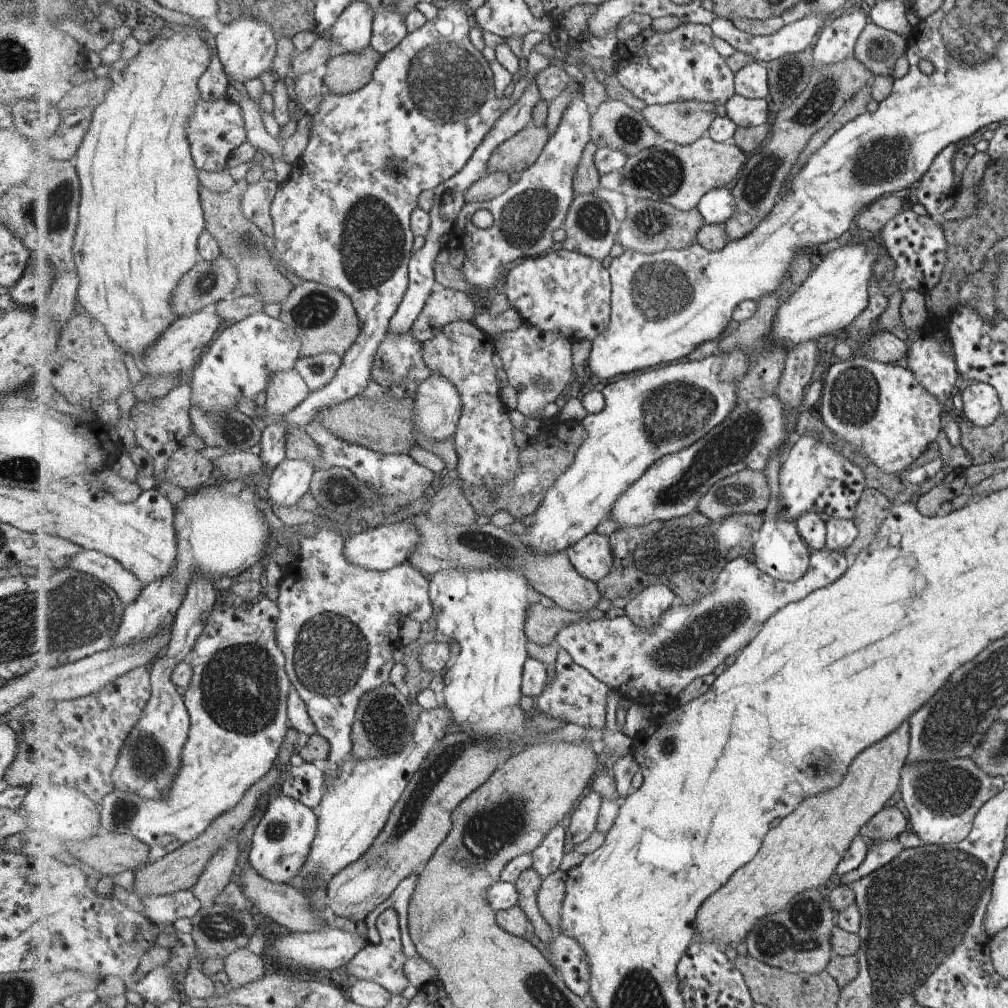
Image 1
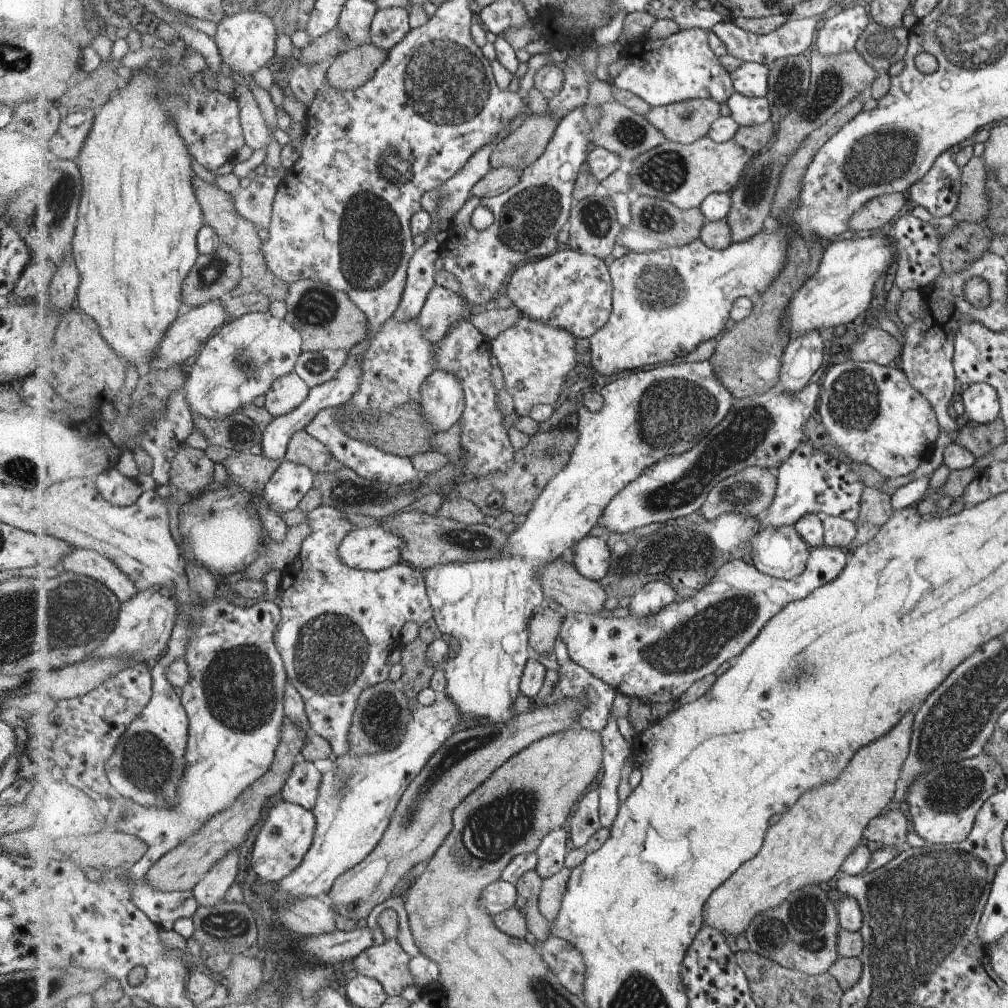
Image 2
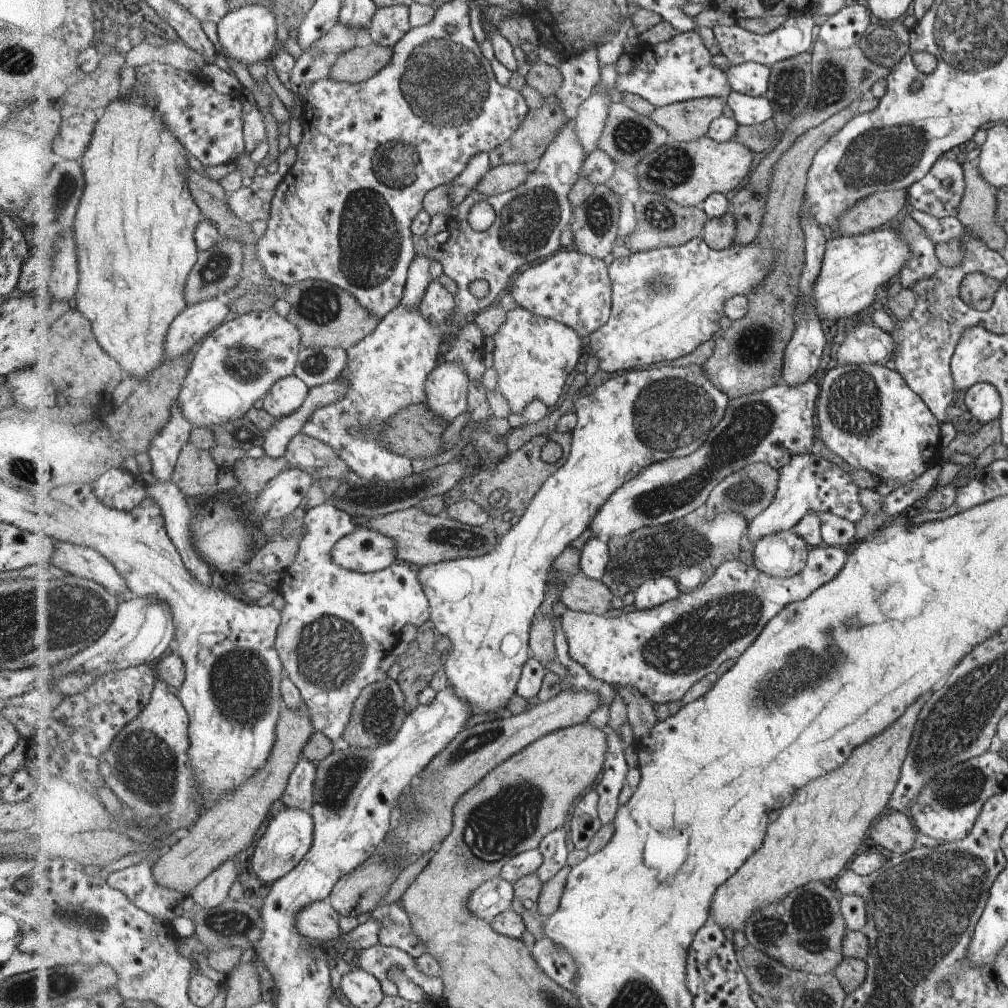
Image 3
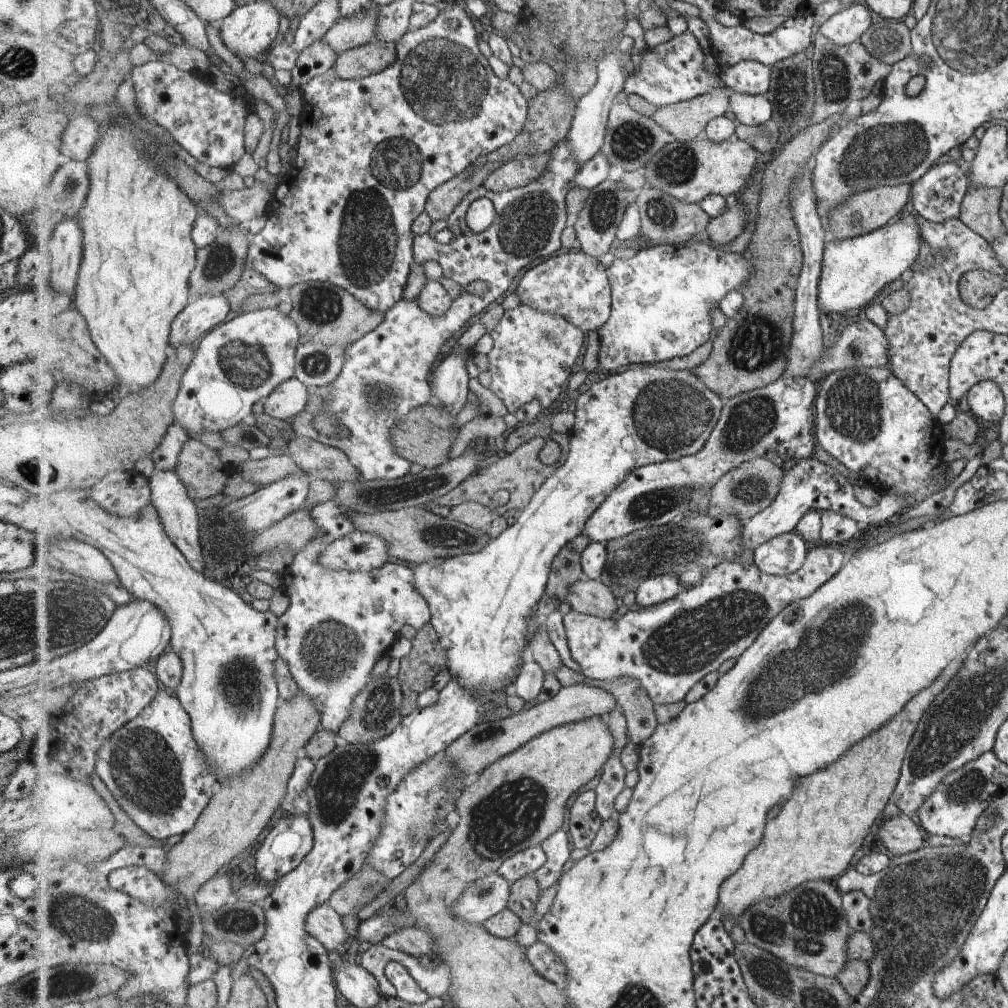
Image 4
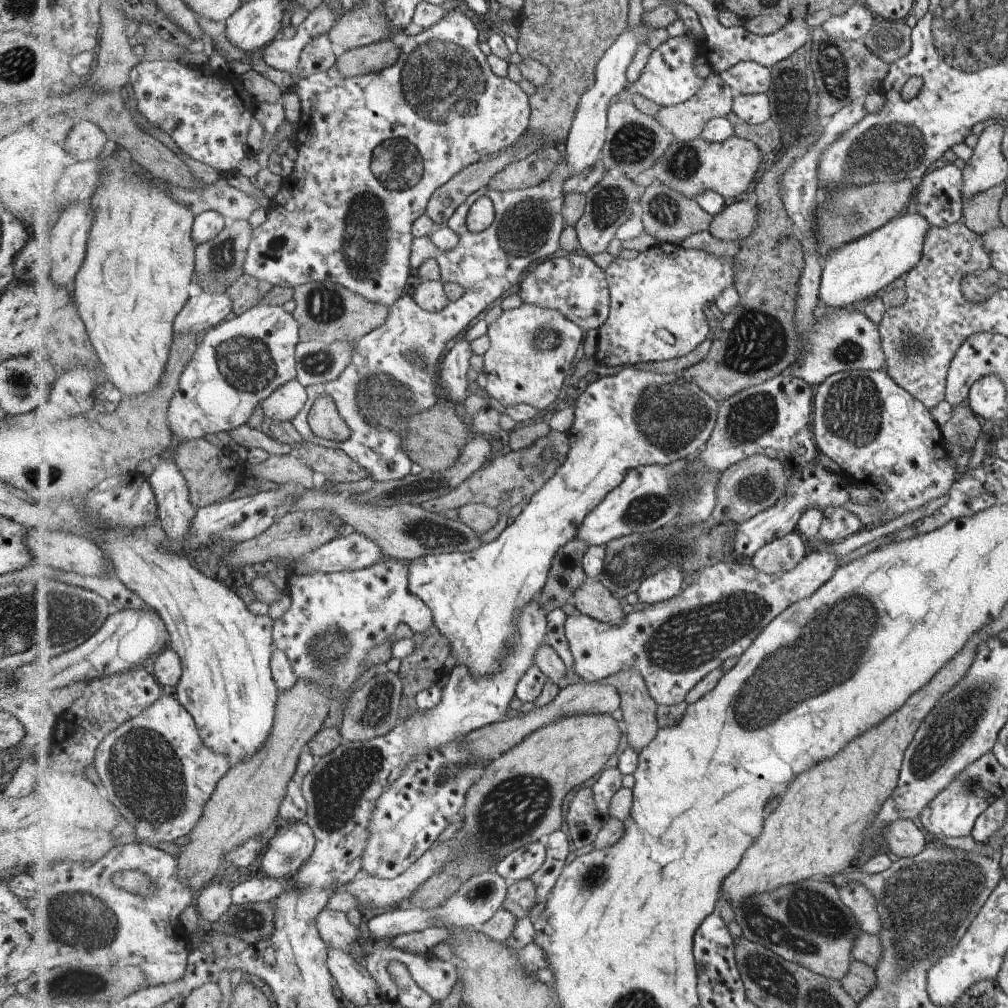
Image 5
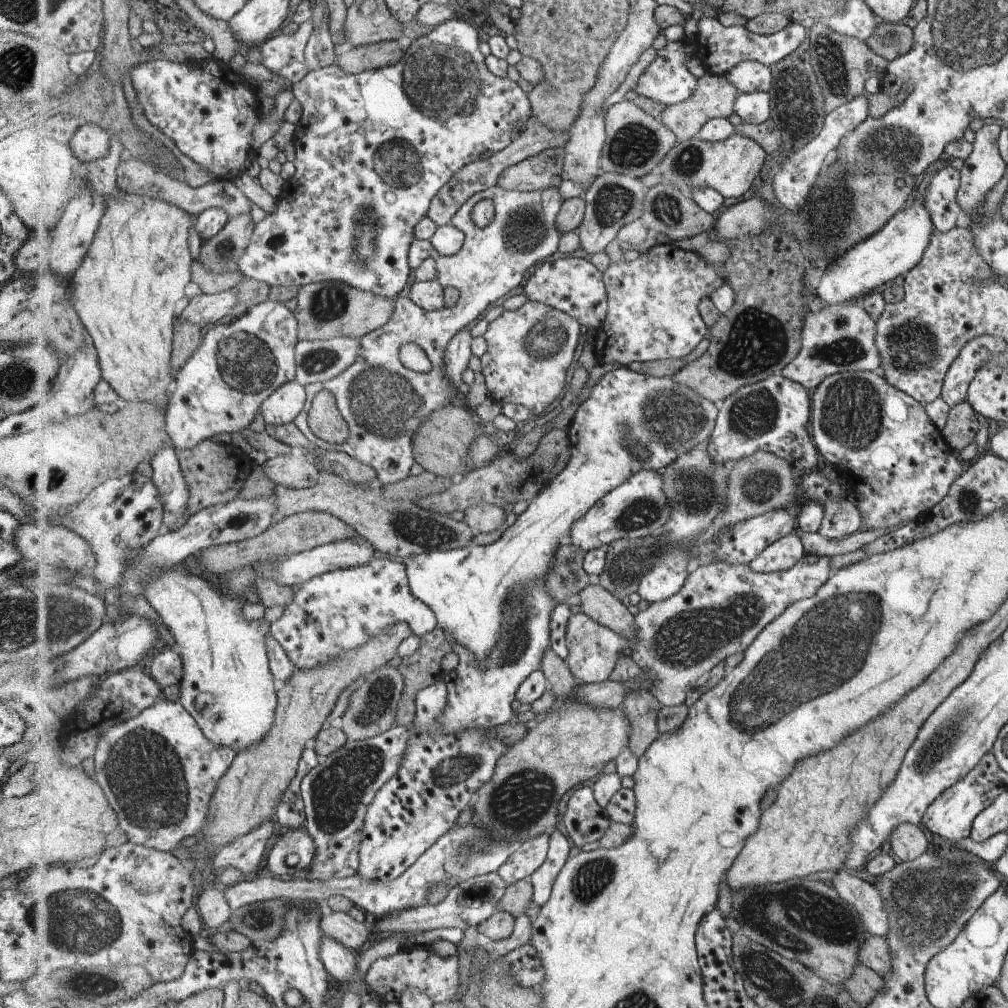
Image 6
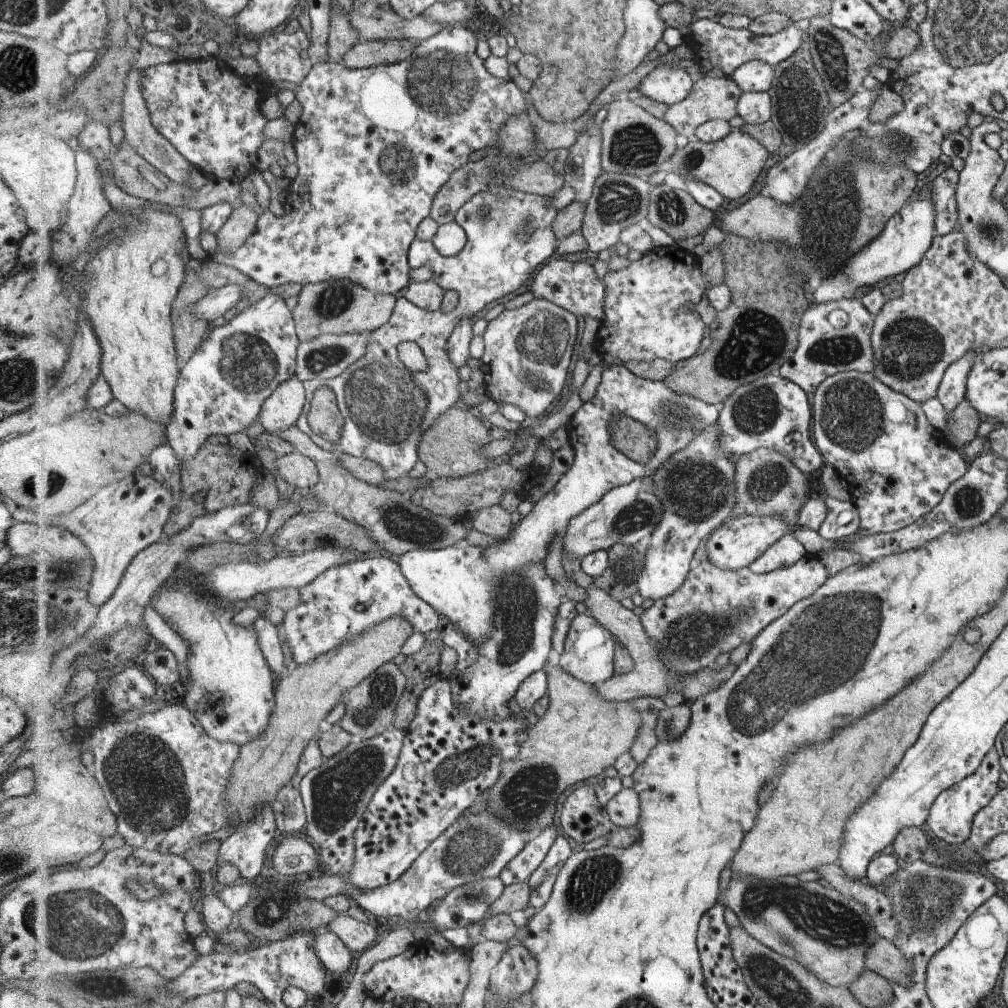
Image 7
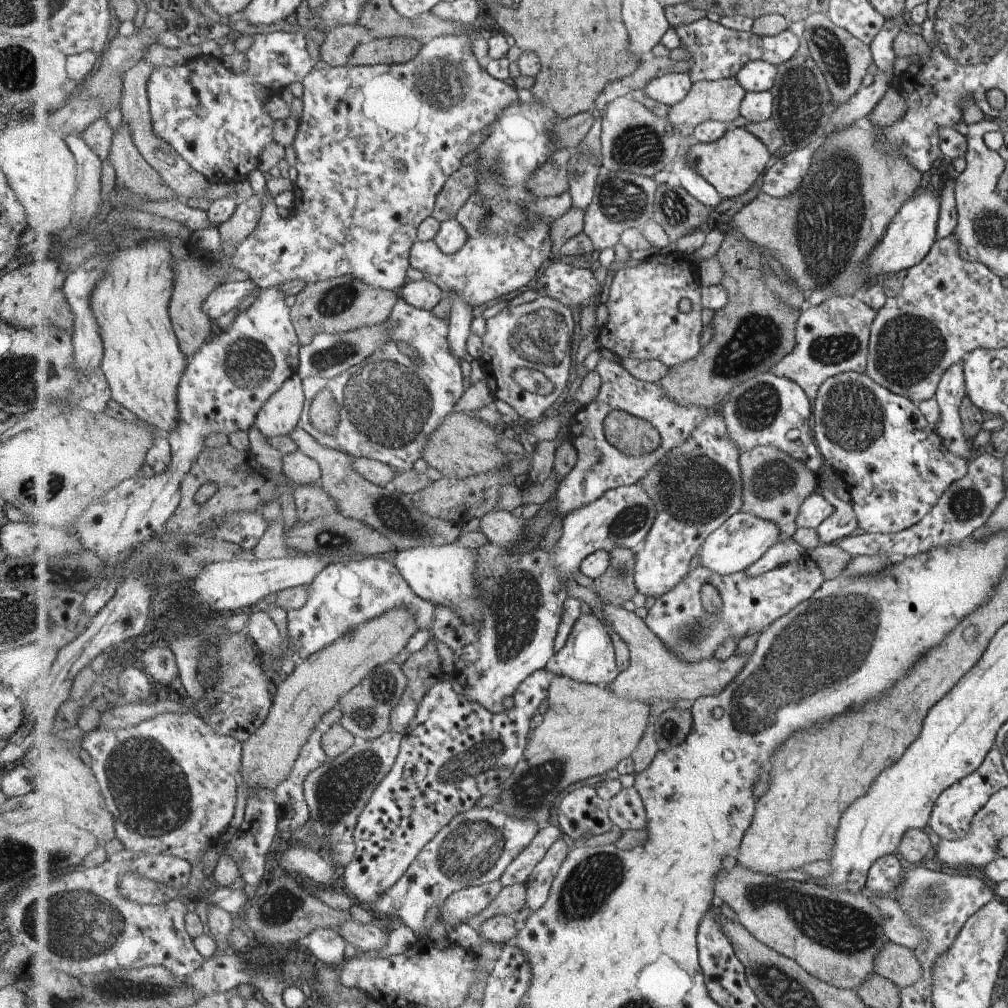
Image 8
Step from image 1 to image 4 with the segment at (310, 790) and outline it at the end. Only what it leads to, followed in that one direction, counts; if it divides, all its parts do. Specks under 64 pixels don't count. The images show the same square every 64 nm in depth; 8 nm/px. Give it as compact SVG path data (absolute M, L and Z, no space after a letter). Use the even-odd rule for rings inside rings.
M302 753L298 758L295 772L290 778L288 793L281 806L287 814L308 815L311 812L308 788L315 769L316 764L313 764L311 757Z

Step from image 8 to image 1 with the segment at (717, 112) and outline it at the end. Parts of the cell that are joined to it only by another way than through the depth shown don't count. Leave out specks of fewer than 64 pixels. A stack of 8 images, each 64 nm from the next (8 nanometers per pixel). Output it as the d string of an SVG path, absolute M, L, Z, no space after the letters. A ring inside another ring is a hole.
M677 101L647 105L642 113L662 140L690 145L705 136L718 117L715 106L701 101Z

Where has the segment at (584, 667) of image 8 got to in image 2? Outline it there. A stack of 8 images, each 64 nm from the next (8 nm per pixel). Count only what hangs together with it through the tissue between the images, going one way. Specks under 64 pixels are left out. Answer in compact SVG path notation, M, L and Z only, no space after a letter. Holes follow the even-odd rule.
M824 544L811 549L801 576L778 579L741 559L731 559L703 590L686 600L676 600L650 617L641 619L625 611L609 618L567 613L560 638L576 663L623 695L649 704L670 703L679 700L695 682L717 672L721 664L739 657L789 603L803 600L816 588L833 582L849 560L843 548Z

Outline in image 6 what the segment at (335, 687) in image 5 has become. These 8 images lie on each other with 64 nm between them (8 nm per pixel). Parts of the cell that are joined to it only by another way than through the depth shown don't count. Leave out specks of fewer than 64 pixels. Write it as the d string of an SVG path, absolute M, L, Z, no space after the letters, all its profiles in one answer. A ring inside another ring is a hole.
M389 558L373 559L366 565L339 569L317 575L307 582L292 586L295 596L293 602L287 605L280 618L271 624L272 636L287 651L289 658L296 664L299 671L309 671L319 665L333 662L345 651L361 648L370 642L372 638L385 634L385 630L395 623L405 621L413 629L417 636L425 636L437 629L438 618L430 606L418 599L410 587L408 570L404 563L394 562Z

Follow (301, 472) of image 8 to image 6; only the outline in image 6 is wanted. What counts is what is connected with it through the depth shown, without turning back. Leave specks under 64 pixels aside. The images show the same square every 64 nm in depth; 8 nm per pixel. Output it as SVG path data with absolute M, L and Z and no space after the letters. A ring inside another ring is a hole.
M302 452L269 457L261 467L272 482L291 489L306 489L318 484L320 472Z

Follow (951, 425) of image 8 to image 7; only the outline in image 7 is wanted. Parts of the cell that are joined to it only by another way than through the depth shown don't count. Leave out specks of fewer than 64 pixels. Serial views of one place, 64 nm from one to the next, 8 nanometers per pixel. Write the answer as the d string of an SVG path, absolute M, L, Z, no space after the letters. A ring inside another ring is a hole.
M979 347L967 351L963 357L953 361L940 380L940 386L936 392L936 398L942 404L947 414L951 413L963 400L965 392L965 380L968 380L968 372L972 368L973 356L979 352Z

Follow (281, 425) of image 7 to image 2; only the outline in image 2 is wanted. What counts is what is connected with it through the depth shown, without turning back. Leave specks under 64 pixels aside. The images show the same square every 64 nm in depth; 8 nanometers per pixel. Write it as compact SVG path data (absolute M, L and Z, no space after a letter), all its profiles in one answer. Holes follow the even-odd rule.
M291 373L273 382L273 387L265 395L266 410L274 417L287 415L307 400L310 387L299 374Z

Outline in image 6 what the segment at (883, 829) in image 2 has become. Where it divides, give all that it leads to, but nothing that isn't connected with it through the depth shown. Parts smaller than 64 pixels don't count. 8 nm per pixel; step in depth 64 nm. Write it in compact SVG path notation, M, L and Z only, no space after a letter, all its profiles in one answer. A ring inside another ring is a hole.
M905 823L897 825L889 834L891 852L901 861L917 858L927 848L927 840L917 825Z

